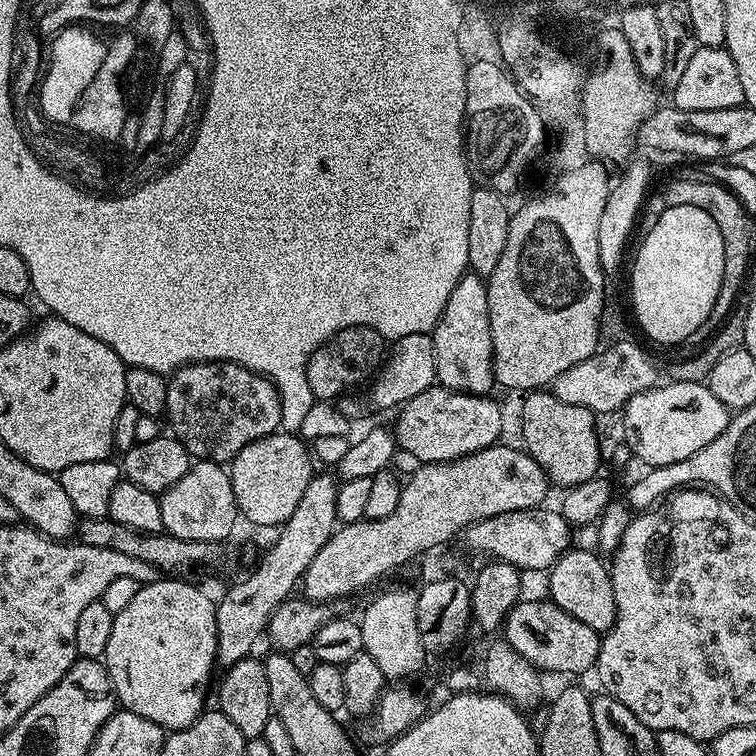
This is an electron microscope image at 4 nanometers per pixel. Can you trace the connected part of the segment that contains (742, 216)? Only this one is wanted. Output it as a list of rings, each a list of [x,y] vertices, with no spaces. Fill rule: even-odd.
[[[711,178],[699,179],[670,181],[660,196],[661,205],[696,204],[702,210],[706,210],[706,214],[710,214],[714,222],[718,222],[724,247],[722,286],[719,287],[719,294],[723,297],[724,304],[732,309],[735,307],[734,300],[742,286],[748,263],[752,260],[752,224],[748,221],[750,213],[726,185],[716,183]]]

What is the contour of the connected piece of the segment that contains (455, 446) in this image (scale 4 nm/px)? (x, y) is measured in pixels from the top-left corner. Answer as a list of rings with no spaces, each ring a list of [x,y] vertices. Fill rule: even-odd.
[[[433,386],[399,406],[394,427],[395,443],[402,451],[414,454],[420,464],[441,464],[488,448],[501,439],[504,416],[491,395],[452,392]]]

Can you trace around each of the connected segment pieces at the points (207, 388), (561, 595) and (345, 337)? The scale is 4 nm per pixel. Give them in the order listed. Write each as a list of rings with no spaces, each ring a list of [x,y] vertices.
[[[207,360],[201,364],[184,364],[167,377],[166,383],[168,389],[166,390],[164,412],[166,413],[166,417],[168,416],[169,426],[172,427],[169,428],[171,435],[175,436],[177,440],[182,441],[188,448],[189,456],[195,458],[197,461],[213,460],[215,464],[227,465],[243,448],[250,446],[250,442],[254,442],[263,436],[269,436],[271,432],[277,431],[280,428],[280,419],[282,418],[280,395],[276,393],[276,388],[272,385],[271,380],[258,375],[257,372],[251,372],[237,364],[231,364],[228,360]]]
[[[569,547],[567,552],[556,559],[548,576],[548,592],[553,604],[557,604],[566,614],[578,618],[578,622],[586,622],[595,632],[601,634],[616,620],[616,603],[614,602],[614,586],[612,574],[607,563],[596,560],[595,551],[587,552],[584,548]]]
[[[354,326],[342,330],[326,341],[308,359],[306,366],[306,382],[310,382],[310,390],[317,401],[331,400],[351,393],[352,388],[359,386],[363,380],[371,381],[376,376],[386,356],[386,341],[372,328]]]

